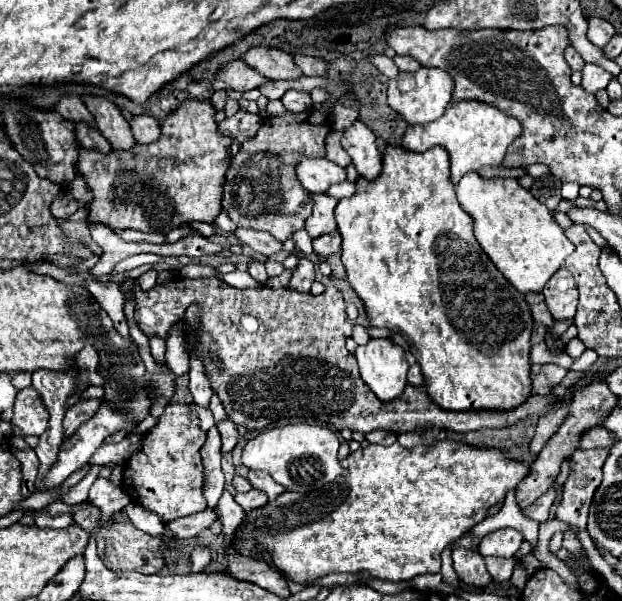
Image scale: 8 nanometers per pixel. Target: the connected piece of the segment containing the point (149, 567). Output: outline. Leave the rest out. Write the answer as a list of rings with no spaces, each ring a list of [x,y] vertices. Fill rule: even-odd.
[[[88,500],[88,508],[78,510],[72,518],[78,526],[82,526],[84,530],[88,530],[90,534],[96,536],[96,546],[98,546],[98,556],[104,562],[104,566],[112,572],[128,572],[128,570],[136,570],[140,574],[158,574],[164,566],[164,552],[162,552],[162,538],[160,536],[150,536],[142,530],[138,530],[130,518],[126,514],[114,514],[110,516],[110,520],[106,524],[100,524],[100,508],[96,508],[90,500]]]

